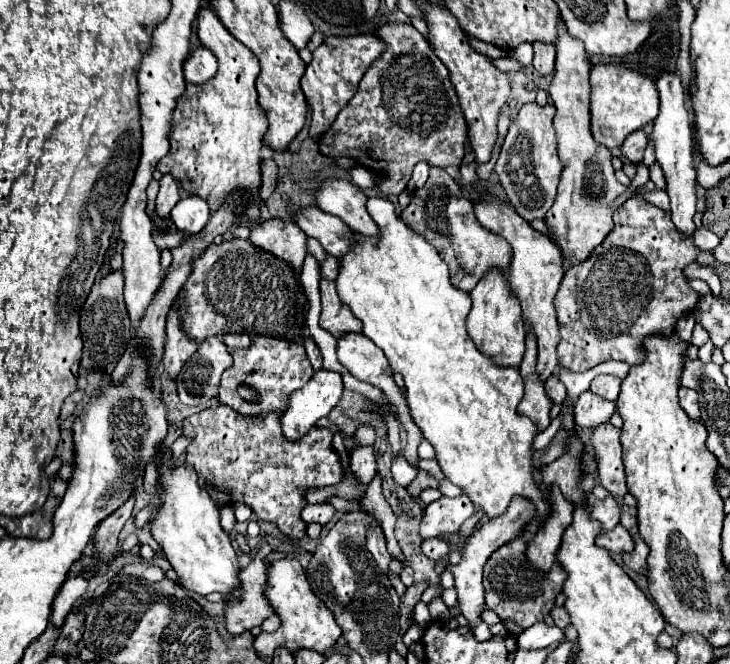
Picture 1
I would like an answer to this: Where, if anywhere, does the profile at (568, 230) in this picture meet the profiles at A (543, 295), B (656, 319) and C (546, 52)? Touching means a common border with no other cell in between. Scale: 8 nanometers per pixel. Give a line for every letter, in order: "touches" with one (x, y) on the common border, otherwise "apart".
A: touches (560, 249)
B: touches (606, 234)
C: touches (555, 59)

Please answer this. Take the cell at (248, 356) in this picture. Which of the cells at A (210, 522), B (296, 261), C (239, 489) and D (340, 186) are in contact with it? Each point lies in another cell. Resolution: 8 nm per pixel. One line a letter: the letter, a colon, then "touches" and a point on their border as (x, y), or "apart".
A: apart
B: apart
C: touches (248, 414)
D: apart

